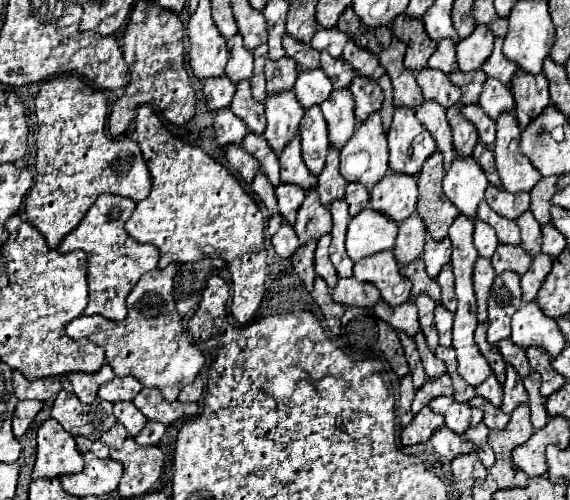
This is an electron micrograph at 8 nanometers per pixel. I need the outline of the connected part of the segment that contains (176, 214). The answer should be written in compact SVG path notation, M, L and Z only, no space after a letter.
M149 106L137 108L135 118L135 138L141 148L143 158L149 166L153 188L151 194L137 202L137 208L129 222L125 224L125 230L129 236L133 236L137 242L151 242L159 248L161 260L159 268L167 268L171 262L175 264L187 264L197 262L201 258L223 258L231 272L233 282L233 300L231 300L231 316L239 324L247 324L255 312L261 306L263 292L265 292L265 276L267 276L267 250L263 244L263 228L265 220L259 212L259 206L253 202L253 198L243 190L243 186L237 182L233 174L227 172L219 162L209 158L201 148L189 146L175 136L169 134L169 130L161 124L161 120L155 116L155 112Z

